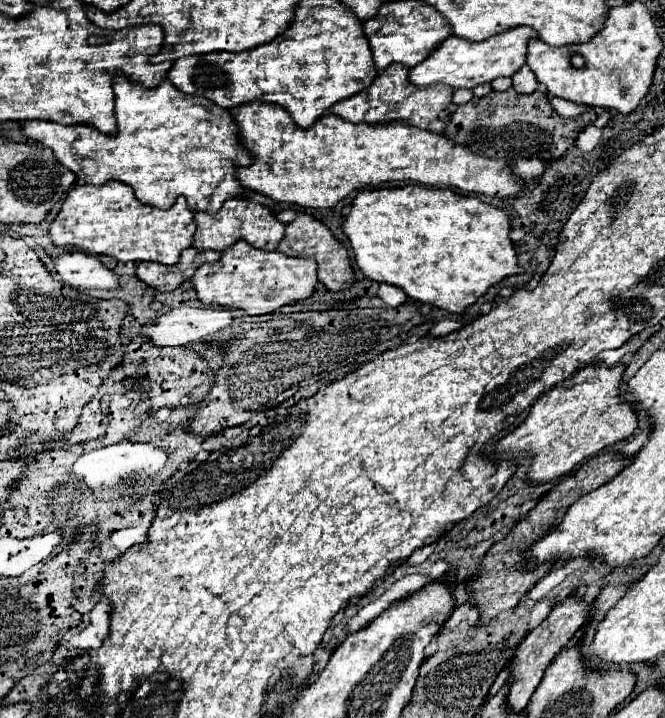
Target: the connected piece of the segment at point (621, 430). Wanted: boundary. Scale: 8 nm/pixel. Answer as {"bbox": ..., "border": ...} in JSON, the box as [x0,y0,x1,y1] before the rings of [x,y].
{"bbox":[495,365,637,485],"border":[[[623,365],[583,367],[571,379],[545,391],[533,403],[527,419],[507,437],[495,443],[495,451],[531,451],[531,463],[525,473],[525,481],[539,485],[567,475],[575,465],[597,455],[607,445],[629,439],[637,427],[637,415],[625,401],[619,399],[621,377]]]}

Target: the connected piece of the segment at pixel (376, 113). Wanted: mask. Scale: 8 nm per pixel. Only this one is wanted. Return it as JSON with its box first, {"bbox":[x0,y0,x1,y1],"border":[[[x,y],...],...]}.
{"bbox":[329,63,453,129],"border":[[[393,63],[385,71],[381,71],[367,89],[363,89],[357,95],[351,95],[349,99],[335,103],[329,111],[333,115],[339,115],[345,121],[351,121],[351,123],[381,125],[381,123],[401,121],[401,123],[409,123],[409,125],[419,127],[419,129],[427,129],[429,121],[437,119],[437,115],[451,103],[453,89],[447,85],[441,85],[441,83],[433,85],[433,87],[415,89],[409,83],[407,75],[409,75],[409,67],[405,67],[401,63]]]}

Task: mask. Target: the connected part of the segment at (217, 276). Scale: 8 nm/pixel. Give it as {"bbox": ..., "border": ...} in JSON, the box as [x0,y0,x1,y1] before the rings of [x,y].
{"bbox":[191,241,317,315],"border":[[[235,241],[221,253],[215,265],[201,265],[191,277],[197,297],[205,305],[245,309],[249,315],[275,313],[279,307],[307,299],[317,285],[317,263],[305,257],[289,257],[279,251],[259,251],[247,241]]]}

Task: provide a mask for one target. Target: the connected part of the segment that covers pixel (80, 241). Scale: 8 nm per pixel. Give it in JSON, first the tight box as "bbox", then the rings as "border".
{"bbox":[49,181,195,265],"border":[[[121,181],[105,185],[75,185],[49,227],[49,239],[55,247],[77,247],[85,253],[111,255],[117,261],[155,261],[175,265],[183,249],[191,247],[195,233],[193,209],[185,197],[179,197],[173,207],[157,209],[141,203],[133,189]]]}

